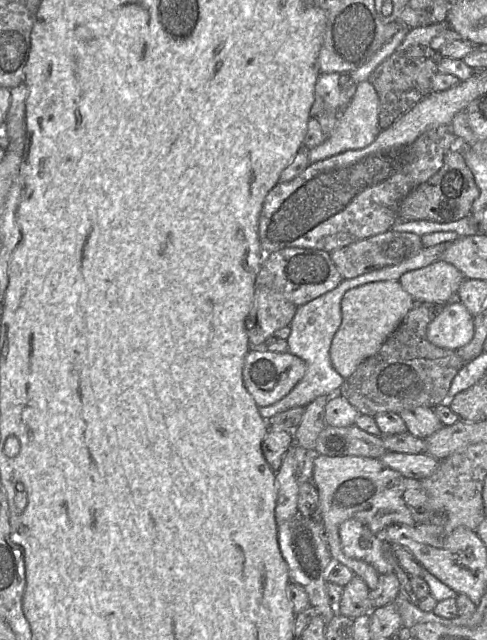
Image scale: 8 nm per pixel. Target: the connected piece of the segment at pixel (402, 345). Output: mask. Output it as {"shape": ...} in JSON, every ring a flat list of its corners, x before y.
{"shape":[[415,302,412,309,395,332,384,342,381,348,364,360,355,372,346,378,338,391,361,414,375,416,383,412,400,414,416,407,434,408,449,399,449,389,458,371,466,364,456,350,435,346,427,339,429,324,439,314,444,305,430,302]]}

